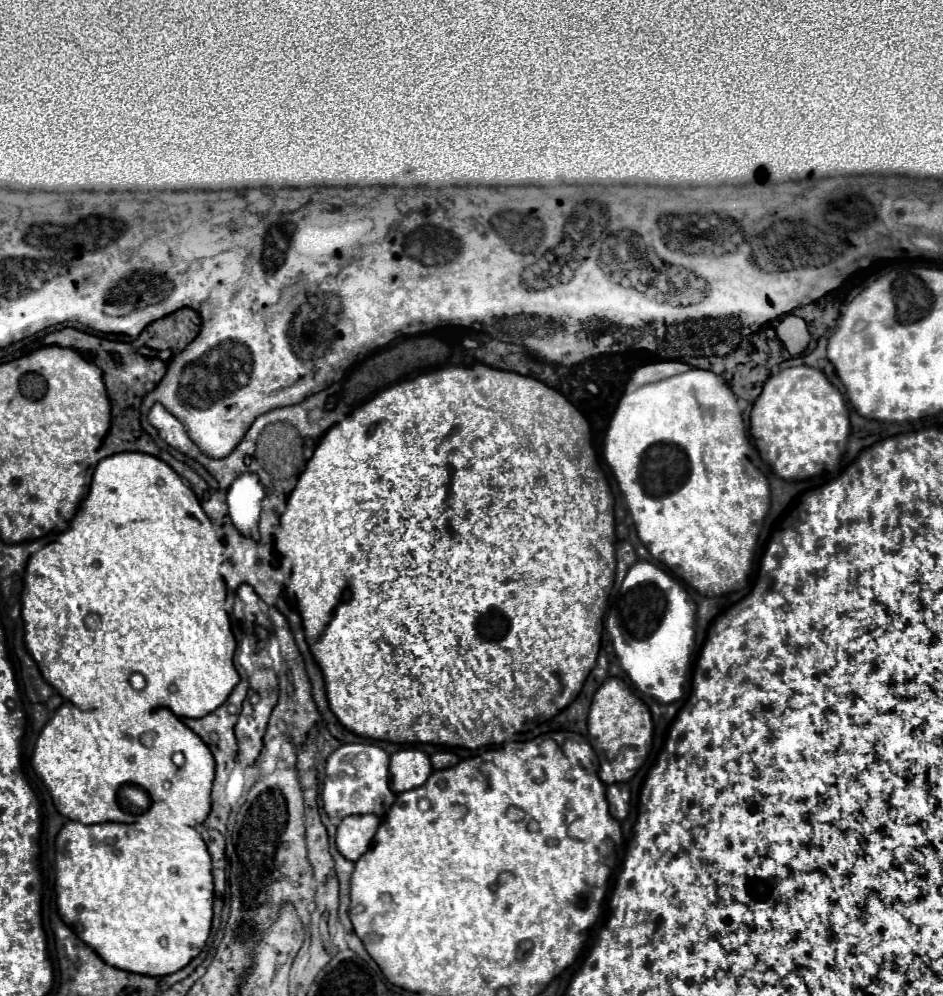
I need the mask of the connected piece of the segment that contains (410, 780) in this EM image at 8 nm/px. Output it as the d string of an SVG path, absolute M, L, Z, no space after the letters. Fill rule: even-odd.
M416 748L398 750L390 756L390 788L392 792L406 792L422 786L432 772L428 756Z

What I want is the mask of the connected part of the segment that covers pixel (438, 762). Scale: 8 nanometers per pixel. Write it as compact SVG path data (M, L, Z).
M436 752L430 756L432 764L434 764L434 770L440 770L440 768L448 768L448 766L454 766L458 764L458 756L452 754L452 752Z

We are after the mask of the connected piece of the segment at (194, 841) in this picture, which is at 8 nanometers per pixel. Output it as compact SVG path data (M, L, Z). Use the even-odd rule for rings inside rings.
M66 822L64 828L58 832L56 836L56 902L58 902L58 914L62 916L62 920L76 932L76 936L86 942L90 948L94 948L94 952L98 952L98 956L102 956L102 960L114 968L126 970L126 972L134 972L134 974L144 974L144 976L154 976L154 978L162 978L168 974L174 974L178 970L182 970L192 958L196 958L208 936L210 936L210 926L212 926L212 902L214 902L214 884L212 884L212 862L210 862L210 854L206 850L204 840L200 838L200 834L190 828L190 826L176 826L172 830L166 832L158 832L158 834L144 834L140 830L136 830L132 824L118 824L118 822L104 822L104 824L80 824L80 822Z

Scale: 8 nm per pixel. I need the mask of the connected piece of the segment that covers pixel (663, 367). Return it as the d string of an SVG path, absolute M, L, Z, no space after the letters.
M656 362L656 364L646 364L646 366L640 366L638 370L634 370L628 382L630 382L632 388L634 386L644 386L644 384L650 384L650 382L658 382L658 380L682 374L688 368L690 366L684 364L684 362Z

